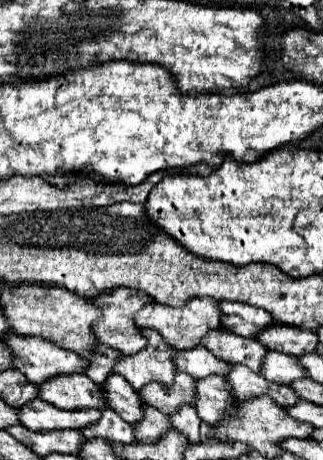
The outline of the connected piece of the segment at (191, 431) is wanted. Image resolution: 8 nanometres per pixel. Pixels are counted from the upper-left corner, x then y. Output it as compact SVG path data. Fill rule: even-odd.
M182 406L176 414L170 414L172 426L182 432L190 442L198 442L200 438L200 418L194 410L194 406Z

